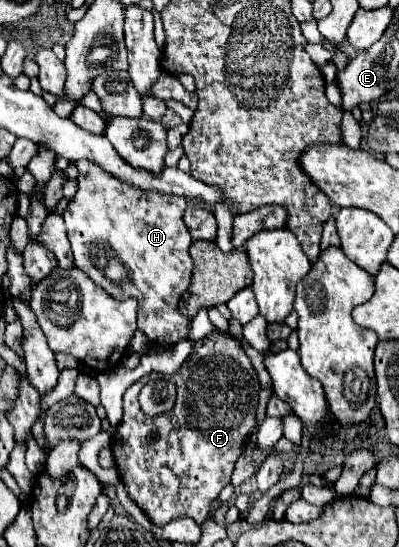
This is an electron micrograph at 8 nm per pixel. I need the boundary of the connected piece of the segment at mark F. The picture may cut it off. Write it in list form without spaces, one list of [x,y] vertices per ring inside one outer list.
[[[214,331],[194,343],[192,353],[186,357],[182,369],[170,377],[176,383],[178,401],[168,413],[156,417],[142,415],[138,393],[148,383],[148,379],[150,375],[142,377],[124,395],[124,417],[110,437],[116,469],[120,473],[128,497],[146,513],[146,517],[150,517],[154,525],[166,525],[178,519],[180,515],[192,517],[196,523],[204,523],[210,511],[210,503],[228,483],[226,473],[234,471],[234,463],[240,457],[246,437],[256,427],[256,395],[250,391],[252,383],[256,381],[256,371],[238,341],[234,341],[230,335]]]

